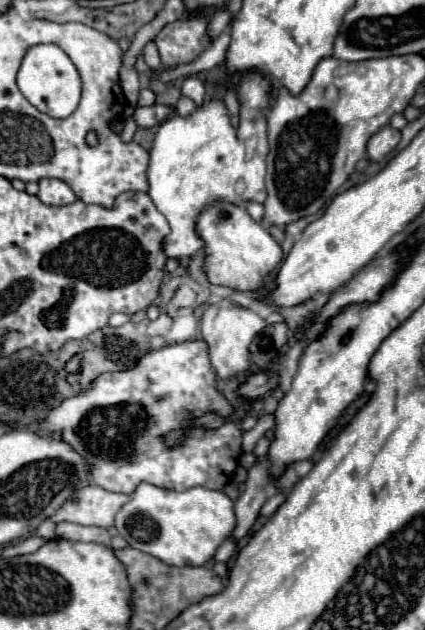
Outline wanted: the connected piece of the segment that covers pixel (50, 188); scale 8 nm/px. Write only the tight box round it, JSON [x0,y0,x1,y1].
[38,178,76,206]

